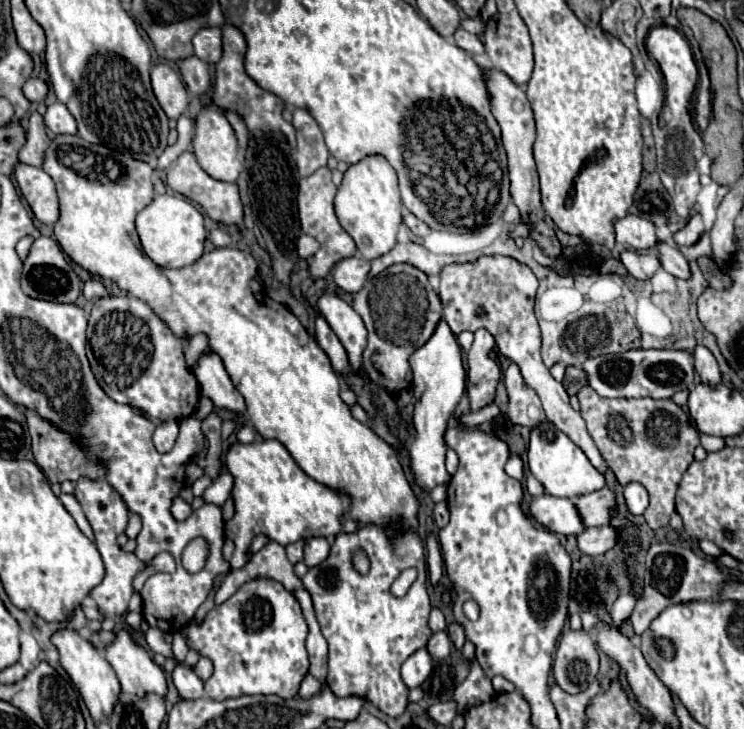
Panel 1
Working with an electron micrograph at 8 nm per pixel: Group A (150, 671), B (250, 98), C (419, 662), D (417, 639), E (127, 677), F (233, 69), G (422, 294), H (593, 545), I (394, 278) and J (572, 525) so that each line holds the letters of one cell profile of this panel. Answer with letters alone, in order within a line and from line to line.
A E
B F
C
D
G I
H
J

